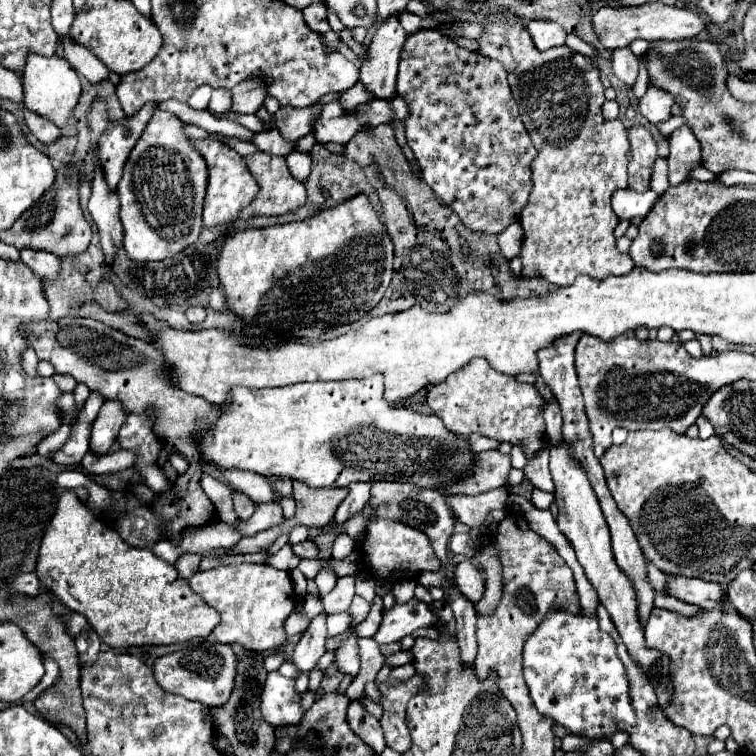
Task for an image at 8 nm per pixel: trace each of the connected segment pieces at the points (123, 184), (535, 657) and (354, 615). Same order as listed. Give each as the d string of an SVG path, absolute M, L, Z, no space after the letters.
M157 109L153 121L149 121L149 125L145 127L141 141L137 141L137 145L133 147L133 153L129 155L129 163L125 163L123 177L117 185L117 197L121 203L121 221L125 229L123 249L127 251L131 261L137 263L163 261L181 253L185 247L197 241L203 229L201 215L203 215L203 199L207 191L207 177L209 177L207 163L185 135L183 121L173 113Z
M547 613L537 633L525 643L523 675L539 713L549 715L575 735L611 739L617 731L617 721L635 721L625 667L615 653L615 643L609 633L601 631L595 617L585 617L585 613Z
M355 597L355 599L352 600L351 607L349 607L349 615L351 615L351 627L349 627L349 629L351 629L351 631L353 631L359 623L365 621L369 609L371 609L371 605L369 605L363 597Z

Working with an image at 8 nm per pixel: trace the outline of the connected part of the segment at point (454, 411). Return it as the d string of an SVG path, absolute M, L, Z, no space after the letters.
M477 357L471 359L467 365L463 365L457 373L449 375L445 381L441 383L429 383L427 387L427 403L433 409L433 413L437 417L443 419L445 427L455 433L455 435L483 435L483 437L491 437L499 443L507 441L511 445L521 445L523 453L527 459L533 459L539 451L545 449L545 421L543 421L543 397L537 391L535 385L527 385L527 383L519 383L515 377L511 375L503 375L499 371L495 371L485 359Z

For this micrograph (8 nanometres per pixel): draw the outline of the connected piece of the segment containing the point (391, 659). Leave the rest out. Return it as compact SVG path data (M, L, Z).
M397 651L397 653L393 653L393 655L387 657L387 665L399 667L399 665L411 663L411 659L413 659L413 653L411 651Z

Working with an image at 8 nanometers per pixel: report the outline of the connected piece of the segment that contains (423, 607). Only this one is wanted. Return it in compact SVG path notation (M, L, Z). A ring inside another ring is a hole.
M411 599L407 603L395 605L391 611L383 613L383 623L373 637L377 643L391 643L401 641L405 635L411 635L419 627L435 627L439 617L435 615L433 607L419 599Z

